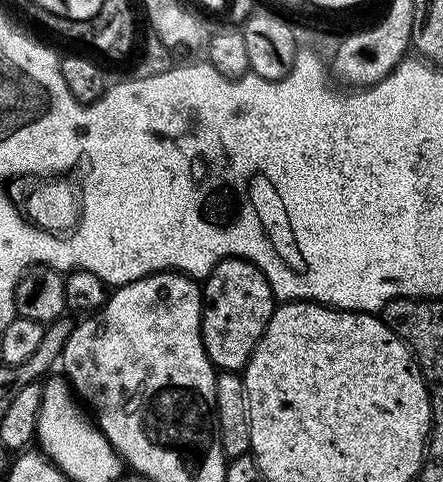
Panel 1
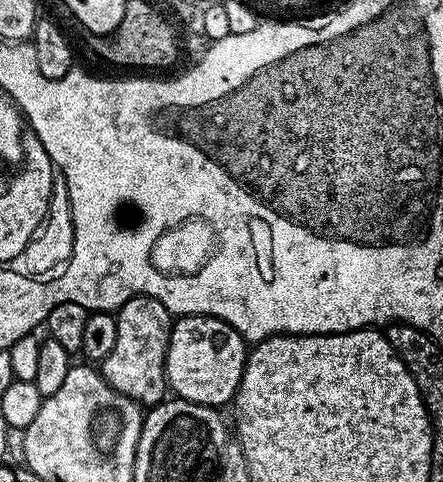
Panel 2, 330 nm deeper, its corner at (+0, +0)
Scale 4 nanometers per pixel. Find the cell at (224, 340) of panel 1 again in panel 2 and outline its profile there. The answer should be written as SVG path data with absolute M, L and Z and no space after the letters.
M181 316L173 323L164 379L177 397L195 404L231 405L240 389L249 345L225 320L213 316Z

